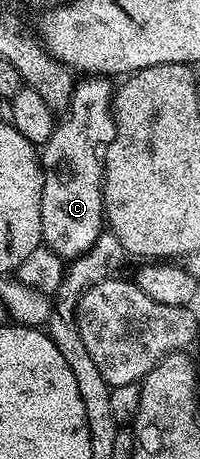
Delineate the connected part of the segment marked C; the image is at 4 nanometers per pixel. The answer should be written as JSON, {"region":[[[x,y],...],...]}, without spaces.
{"region":[[[86,75],[75,84],[66,117],[57,122],[46,144],[41,146],[42,202],[40,223],[42,245],[61,259],[84,255],[104,232],[102,207],[102,166],[104,146],[114,138],[112,102],[115,86],[111,78]]]}

